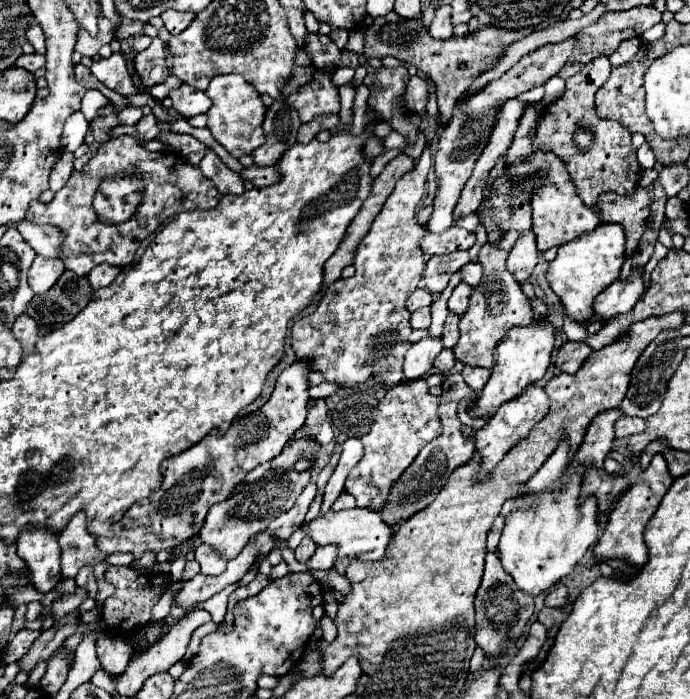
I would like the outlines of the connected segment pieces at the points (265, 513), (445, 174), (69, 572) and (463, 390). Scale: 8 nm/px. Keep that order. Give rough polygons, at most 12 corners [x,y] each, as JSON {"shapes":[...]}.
{"shapes":[[[265,472],[211,506],[199,542],[225,560],[287,512],[309,472]],[[575,38],[523,56],[455,108],[435,154],[429,232],[453,208],[491,134],[497,108],[545,84]],[[83,510],[59,534],[61,574],[75,578],[83,566],[115,556],[97,550]],[[445,376],[443,432],[417,454],[381,510],[401,522],[433,502],[449,474],[473,456],[457,406],[477,392]]]}

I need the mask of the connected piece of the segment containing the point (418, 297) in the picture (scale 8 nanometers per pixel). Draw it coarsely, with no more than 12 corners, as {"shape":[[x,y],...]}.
{"shape":[[417,290],[407,298],[405,306],[415,312],[423,306],[431,306],[431,292]]}

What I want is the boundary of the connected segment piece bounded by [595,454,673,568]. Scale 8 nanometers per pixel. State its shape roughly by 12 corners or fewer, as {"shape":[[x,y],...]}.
{"shape":[[663,454],[621,496],[597,560],[623,558],[641,568],[649,518],[669,490]]}

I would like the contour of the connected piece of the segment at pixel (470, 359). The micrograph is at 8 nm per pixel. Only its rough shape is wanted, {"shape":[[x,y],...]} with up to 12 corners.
{"shape":[[485,244],[485,278],[461,316],[453,348],[463,364],[491,368],[509,328],[533,320],[531,300]]}

